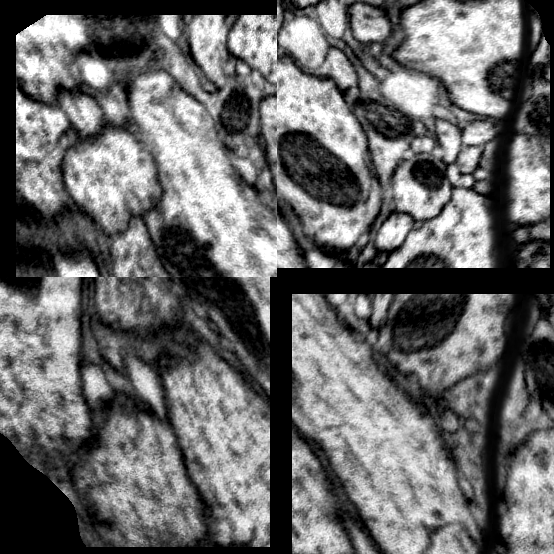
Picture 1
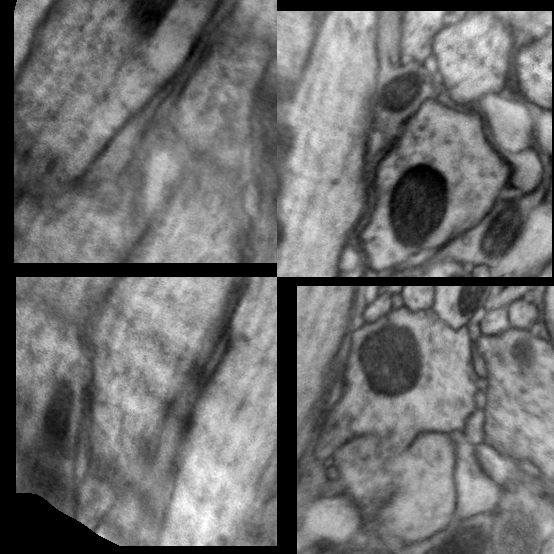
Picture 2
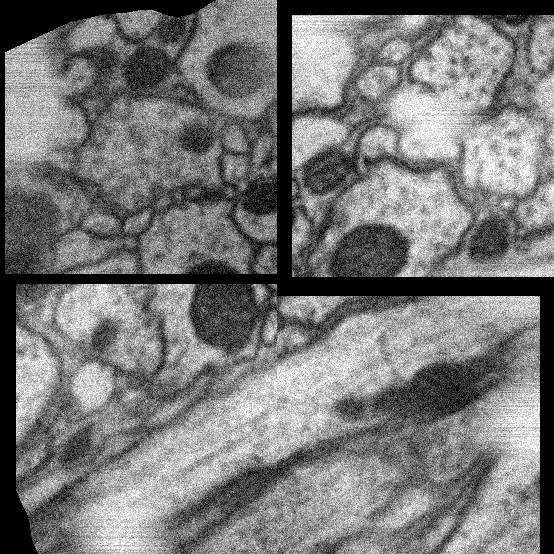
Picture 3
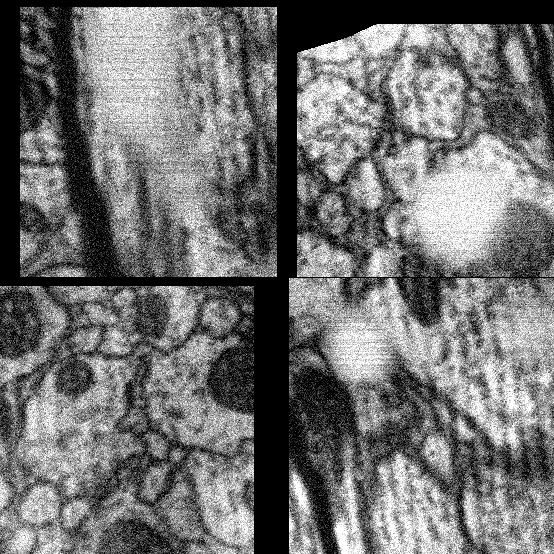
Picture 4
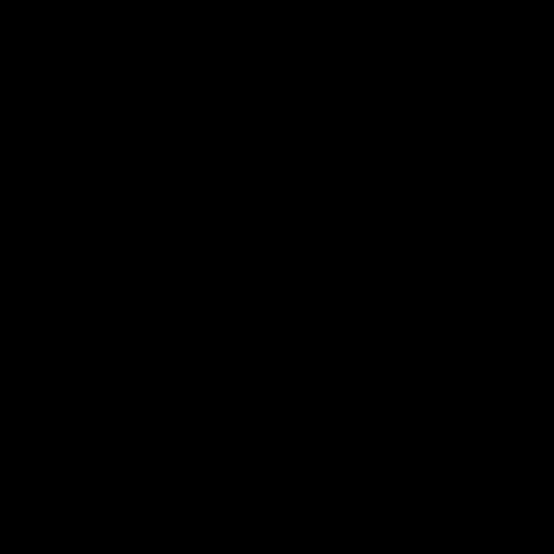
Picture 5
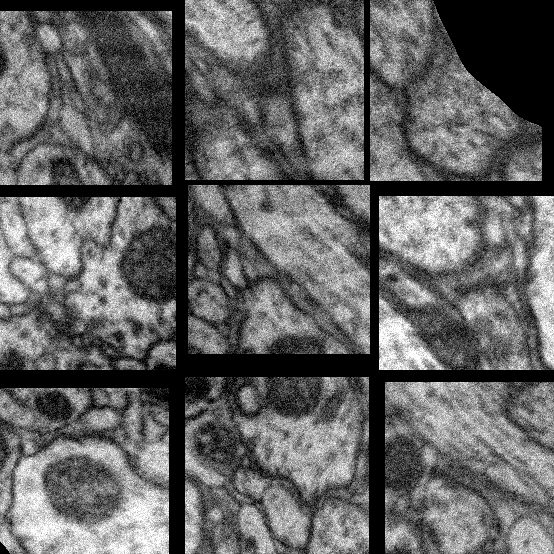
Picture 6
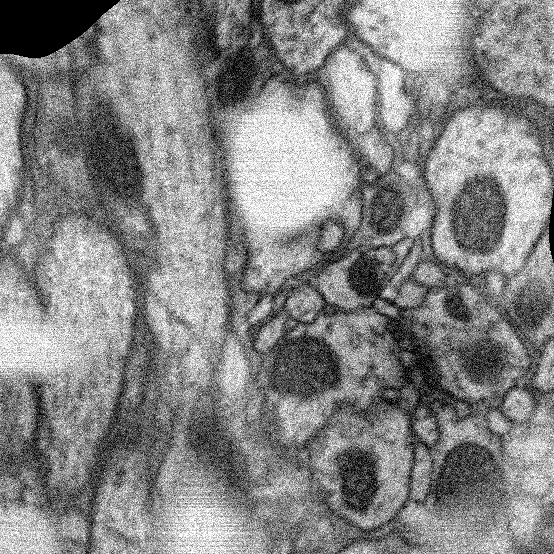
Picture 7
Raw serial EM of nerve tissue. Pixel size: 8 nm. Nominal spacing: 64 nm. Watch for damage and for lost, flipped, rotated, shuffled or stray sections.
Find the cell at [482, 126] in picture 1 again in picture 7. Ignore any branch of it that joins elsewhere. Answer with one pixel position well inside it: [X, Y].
[431, 275]

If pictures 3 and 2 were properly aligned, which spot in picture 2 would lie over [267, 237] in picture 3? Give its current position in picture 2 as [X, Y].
[439, 294]

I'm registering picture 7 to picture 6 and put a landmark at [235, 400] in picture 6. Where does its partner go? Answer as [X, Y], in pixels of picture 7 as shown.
[344, 245]

